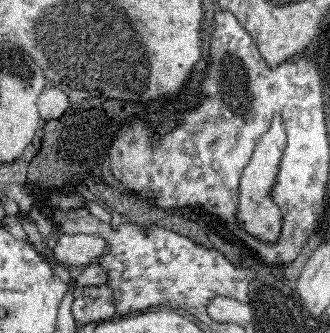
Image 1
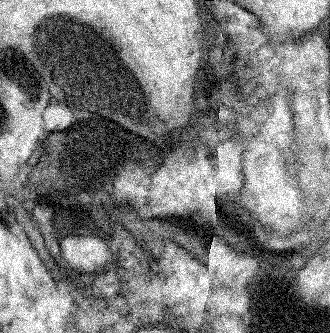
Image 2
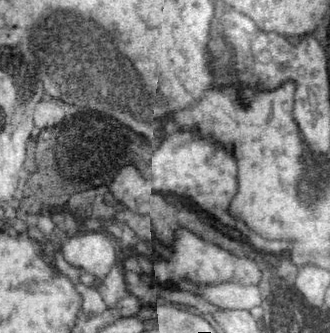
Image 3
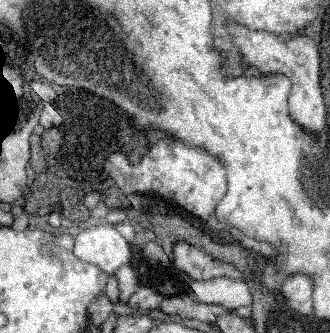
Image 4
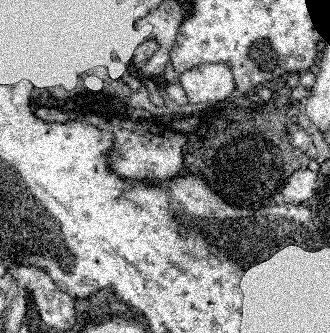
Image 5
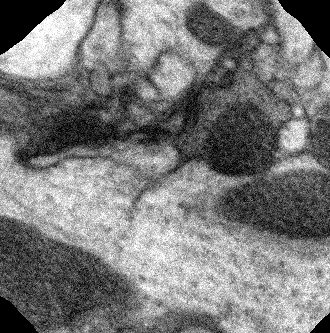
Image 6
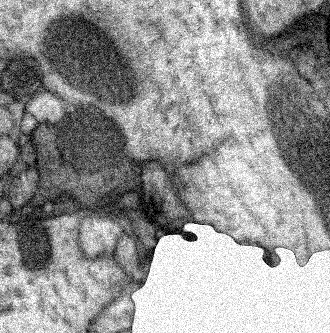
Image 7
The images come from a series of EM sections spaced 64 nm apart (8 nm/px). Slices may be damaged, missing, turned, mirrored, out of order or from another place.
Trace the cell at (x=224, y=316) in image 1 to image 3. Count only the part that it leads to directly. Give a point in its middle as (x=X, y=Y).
(x=229, y=296)

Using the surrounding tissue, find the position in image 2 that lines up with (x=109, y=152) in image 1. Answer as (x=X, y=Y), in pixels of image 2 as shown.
(x=114, y=167)

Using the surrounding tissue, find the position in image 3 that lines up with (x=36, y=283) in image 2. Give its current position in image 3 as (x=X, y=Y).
(x=36, y=280)

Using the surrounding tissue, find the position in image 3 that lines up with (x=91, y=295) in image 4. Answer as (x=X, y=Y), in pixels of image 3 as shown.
(x=83, y=297)

